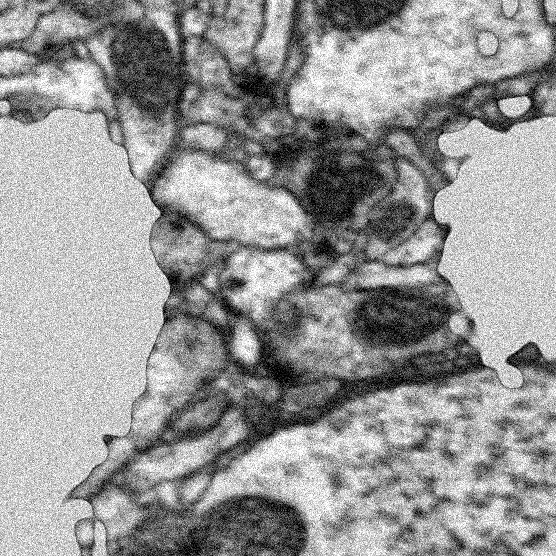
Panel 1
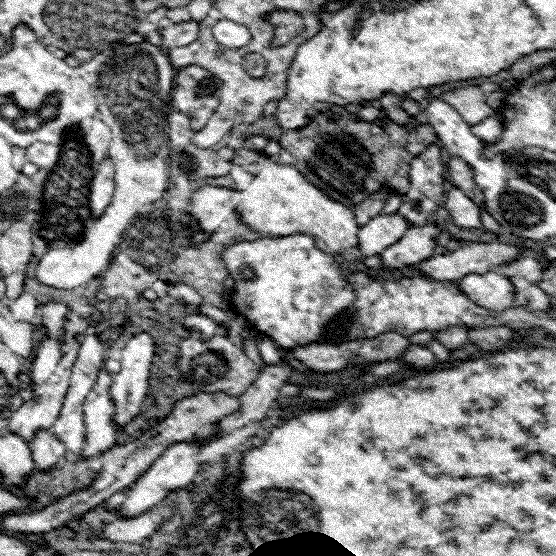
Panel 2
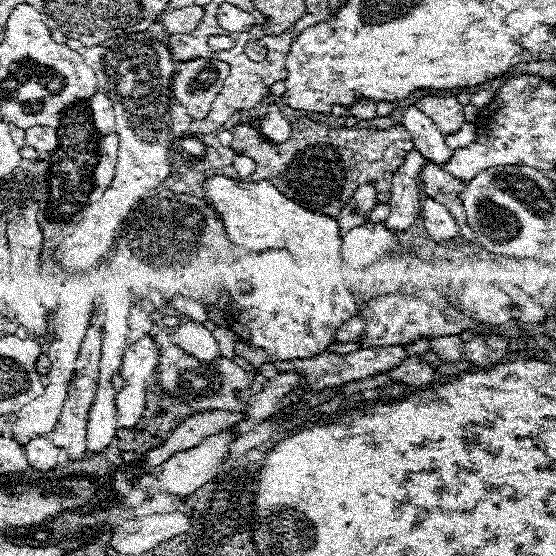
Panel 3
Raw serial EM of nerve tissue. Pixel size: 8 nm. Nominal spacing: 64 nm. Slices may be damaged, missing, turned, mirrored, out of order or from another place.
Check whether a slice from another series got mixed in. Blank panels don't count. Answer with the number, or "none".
none

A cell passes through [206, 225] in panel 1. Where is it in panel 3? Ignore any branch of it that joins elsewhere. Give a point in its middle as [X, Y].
[258, 215]

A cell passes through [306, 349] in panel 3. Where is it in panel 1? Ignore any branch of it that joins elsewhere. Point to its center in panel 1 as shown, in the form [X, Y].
[255, 280]

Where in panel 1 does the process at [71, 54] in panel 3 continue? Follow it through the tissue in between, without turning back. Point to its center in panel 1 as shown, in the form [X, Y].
[55, 89]

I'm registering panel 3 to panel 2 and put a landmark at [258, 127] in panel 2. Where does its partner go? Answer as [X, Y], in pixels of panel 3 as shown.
[261, 113]

